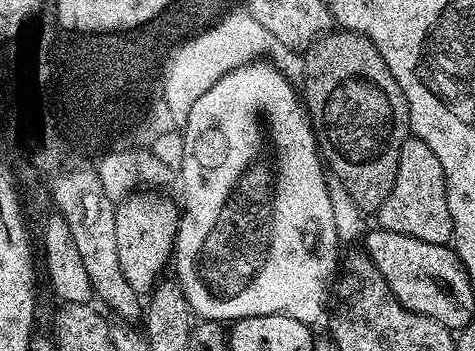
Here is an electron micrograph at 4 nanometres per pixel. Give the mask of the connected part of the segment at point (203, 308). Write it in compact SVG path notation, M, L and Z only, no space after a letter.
M253 61L251 63L243 63L240 67L236 67L233 71L227 71L222 78L214 81L214 85L210 85L210 89L206 89L206 93L196 95L192 100L192 108L190 109L189 120L186 121L186 127L183 131L185 141L185 151L182 153L182 159L178 168L180 174L180 195L184 198L182 202L182 210L180 213L180 227L176 231L176 245L174 248L174 267L176 263L175 282L180 284L180 288L184 291L184 296L188 302L189 308L193 312L200 314L201 320L223 320L223 315L232 315L231 317L243 317L249 315L252 303L256 303L256 295L252 295L252 291L256 291L256 275L252 275L252 267L280 267L280 315L286 317L294 317L298 321L309 325L316 325L316 322L323 320L326 315L326 308L330 303L330 288L334 283L334 272L338 267L338 259L336 263L336 247L338 248L338 240L336 238L336 230L334 229L334 208L330 205L330 193L328 192L328 175L326 174L325 164L322 162L320 149L316 145L316 133L312 129L312 120L308 117L308 109L304 105L301 92L297 90L294 84L276 67L271 61Z

